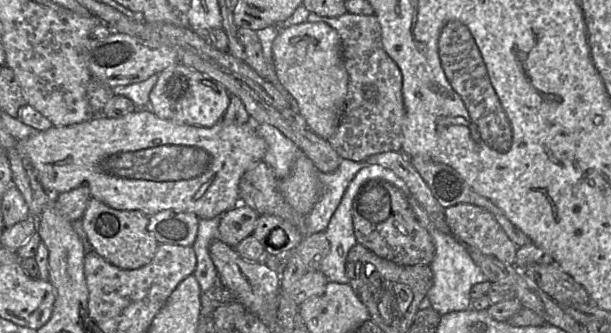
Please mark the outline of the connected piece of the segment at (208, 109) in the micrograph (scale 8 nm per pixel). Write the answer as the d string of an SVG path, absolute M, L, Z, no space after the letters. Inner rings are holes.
M177 62L159 74L149 100L148 107L159 118L193 126L212 127L223 119L229 106L230 93L208 75Z

